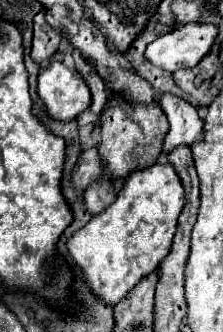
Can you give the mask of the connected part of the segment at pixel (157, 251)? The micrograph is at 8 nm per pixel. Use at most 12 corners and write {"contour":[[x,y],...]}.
{"contour":[[173,166],[133,172],[67,240],[89,292],[115,306],[171,250]]}

